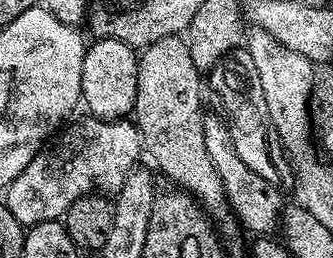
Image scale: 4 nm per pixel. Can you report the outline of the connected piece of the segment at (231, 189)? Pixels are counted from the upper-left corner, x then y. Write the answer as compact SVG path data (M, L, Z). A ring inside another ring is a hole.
M207 113L203 117L203 128L205 129L205 149L209 152L217 173L221 176L221 185L225 189L227 204L235 214L236 219L244 228L247 227L259 237L267 237L272 234L281 223L281 212L285 206L285 200L279 196L279 187L274 183L265 181L245 161L241 161L241 156L237 154L237 149L233 145L233 137L227 128L227 122L218 113Z

